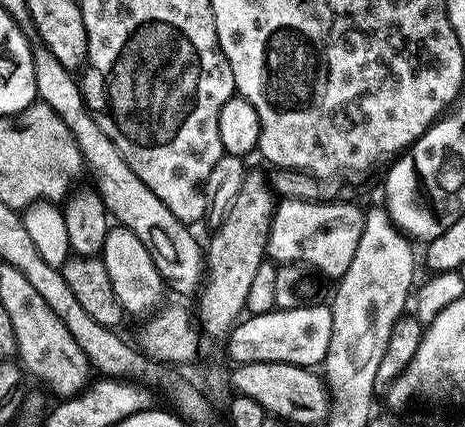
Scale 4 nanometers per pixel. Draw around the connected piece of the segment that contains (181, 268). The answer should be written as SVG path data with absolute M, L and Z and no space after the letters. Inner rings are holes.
M34 43L31 44L30 50L32 51L32 67L36 75L37 100L41 104L52 107L52 111L56 111L60 115L60 119L64 119L68 131L72 131L74 141L82 153L85 168L94 172L92 185L101 195L106 212L117 224L124 226L125 229L130 229L132 235L136 235L136 239L140 239L140 243L144 243L144 247L148 247L148 251L152 255L152 263L156 263L156 271L160 271L163 282L169 288L171 285L178 293L188 292L190 273L199 272L198 274L201 274L204 269L203 242L198 242L190 234L191 226L187 222L172 215L172 211L168 211L168 207L164 207L164 203L160 203L160 199L156 195L152 195L152 191L142 182L140 175L136 175L136 171L132 171L132 167L128 167L128 163L124 159L124 155L120 155L116 143L112 143L112 139L108 139L108 135L104 135L104 131L100 131L96 119L86 108L86 99L82 96L79 78L71 70L66 69L64 63L60 63L60 59L56 59L56 55L52 55L52 51L48 51L46 45Z

